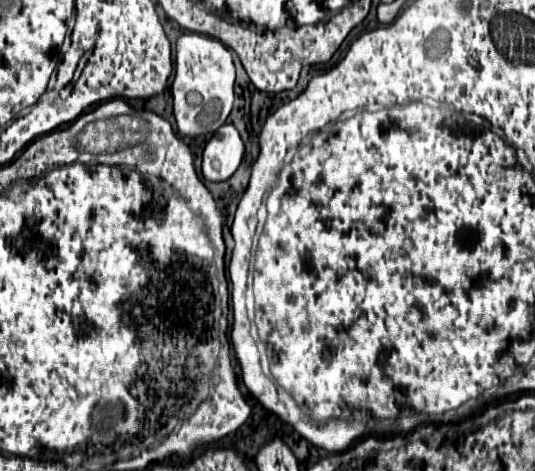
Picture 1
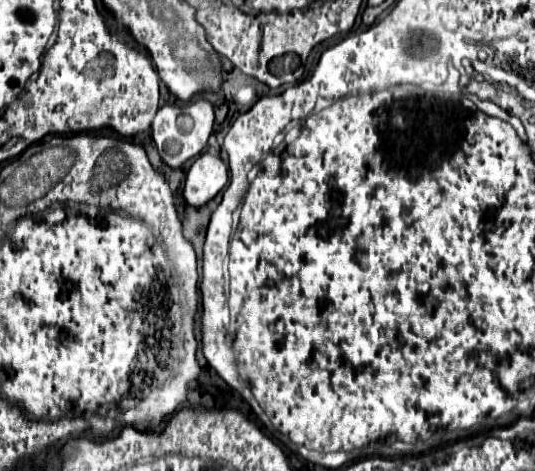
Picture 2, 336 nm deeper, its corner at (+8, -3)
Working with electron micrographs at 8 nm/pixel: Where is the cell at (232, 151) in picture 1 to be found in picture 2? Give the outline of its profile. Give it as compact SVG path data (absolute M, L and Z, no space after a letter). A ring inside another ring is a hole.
M214 153L200 155L186 175L184 199L190 207L202 207L224 189L228 181L228 169Z

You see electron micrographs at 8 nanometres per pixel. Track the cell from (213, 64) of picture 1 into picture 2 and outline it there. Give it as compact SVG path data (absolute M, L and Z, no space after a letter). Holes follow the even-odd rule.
M206 99L190 101L184 105L164 105L162 109L158 109L152 121L152 139L156 143L162 161L170 169L180 169L188 159L204 151L208 137L212 133L212 125L214 125L214 109Z

